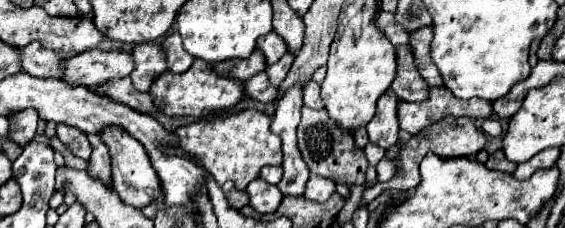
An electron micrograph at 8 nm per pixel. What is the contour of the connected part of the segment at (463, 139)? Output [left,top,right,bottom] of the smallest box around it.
[359,117,485,207]

